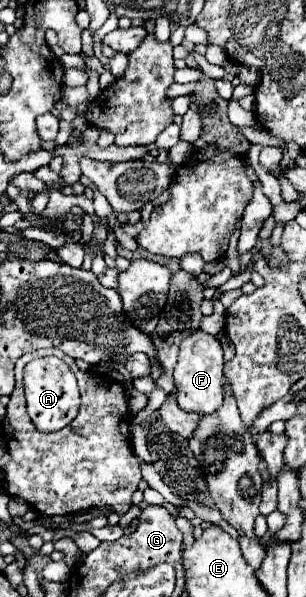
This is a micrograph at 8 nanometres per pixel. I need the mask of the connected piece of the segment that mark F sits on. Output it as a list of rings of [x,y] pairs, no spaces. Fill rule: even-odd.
[[[196,331],[190,337],[186,337],[180,343],[180,353],[178,353],[178,363],[174,369],[174,381],[176,381],[176,391],[178,391],[178,405],[184,411],[196,411],[200,415],[214,413],[220,403],[222,403],[222,347],[220,341],[214,335],[208,335],[204,331]]]

